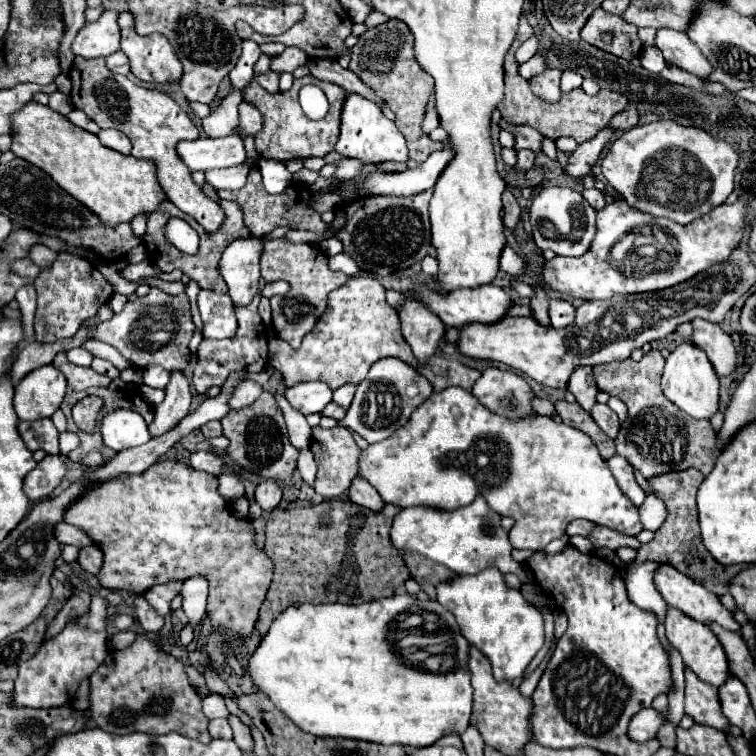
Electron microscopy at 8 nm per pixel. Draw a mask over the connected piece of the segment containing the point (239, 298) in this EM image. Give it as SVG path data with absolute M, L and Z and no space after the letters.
M256 235L232 241L222 253L218 269L228 285L228 295L234 305L248 305L252 297L258 295L260 257L262 239Z

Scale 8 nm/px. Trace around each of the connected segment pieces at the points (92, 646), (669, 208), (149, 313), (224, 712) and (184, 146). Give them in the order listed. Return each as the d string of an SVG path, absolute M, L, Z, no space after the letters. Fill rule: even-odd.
M92 597L90 611L78 621L70 623L60 635L44 641L40 651L20 665L20 673L14 685L14 705L18 707L60 707L68 703L80 681L90 677L108 655L106 635L106 601Z
M659 119L624 131L614 139L600 167L608 185L614 187L630 207L686 225L728 199L734 189L738 161L740 155L726 141L696 127Z
M150 287L150 293L146 297L128 301L120 313L112 315L112 319L108 319L106 323L100 323L94 331L98 341L116 347L136 367L148 367L154 363L168 371L184 373L188 369L188 361L192 357L188 343L194 335L194 323L186 293L168 295L158 287ZM176 333L180 333L180 349L176 345Z
M216 693L208 695L202 699L202 711L208 719L216 719L216 717L228 717L228 709L224 705L224 699Z
M238 135L230 137L200 137L196 141L182 141L178 155L192 171L210 171L242 165L246 161L244 143Z

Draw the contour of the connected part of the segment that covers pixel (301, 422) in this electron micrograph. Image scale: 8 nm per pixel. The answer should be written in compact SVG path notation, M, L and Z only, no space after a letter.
M276 395L276 401L284 413L284 419L286 419L286 427L288 427L288 435L290 435L290 443L296 447L296 449L302 449L302 447L308 447L310 445L310 437L312 437L312 429L308 427L306 423L306 417L296 411L284 395Z

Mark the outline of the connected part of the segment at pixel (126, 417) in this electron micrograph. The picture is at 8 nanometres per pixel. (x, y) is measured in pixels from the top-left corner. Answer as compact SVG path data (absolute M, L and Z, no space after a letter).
M114 409L100 421L100 433L104 445L114 451L138 447L150 441L146 421L132 409Z

